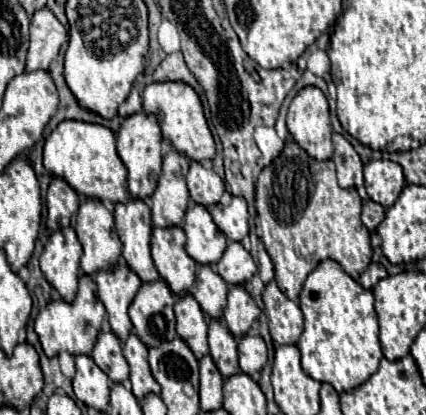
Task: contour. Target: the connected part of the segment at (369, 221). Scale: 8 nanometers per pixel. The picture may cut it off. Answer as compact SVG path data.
M368 201L368 203L362 207L362 223L364 223L364 227L366 227L370 233L374 233L374 231L378 229L378 225L382 223L382 217L384 217L384 215L386 215L384 207L378 205L378 203L374 203L374 201Z

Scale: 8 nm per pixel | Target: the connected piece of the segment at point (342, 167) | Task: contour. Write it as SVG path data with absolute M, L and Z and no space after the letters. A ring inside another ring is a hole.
M338 133L332 135L332 143L334 143L332 161L336 163L336 171L338 171L338 185L342 185L342 189L362 187L364 185L362 161L354 151L354 147Z

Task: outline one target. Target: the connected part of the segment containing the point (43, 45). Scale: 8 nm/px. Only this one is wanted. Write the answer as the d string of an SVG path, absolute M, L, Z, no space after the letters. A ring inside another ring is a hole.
M46 7L36 11L30 23L30 47L26 57L26 71L48 69L58 57L62 43L68 39L64 25Z

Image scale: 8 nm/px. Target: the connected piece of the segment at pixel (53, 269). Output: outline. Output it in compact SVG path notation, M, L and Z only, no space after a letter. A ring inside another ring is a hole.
M72 225L52 231L44 245L44 253L40 255L40 269L44 277L66 301L74 299L78 287L80 255L82 255L82 245Z

